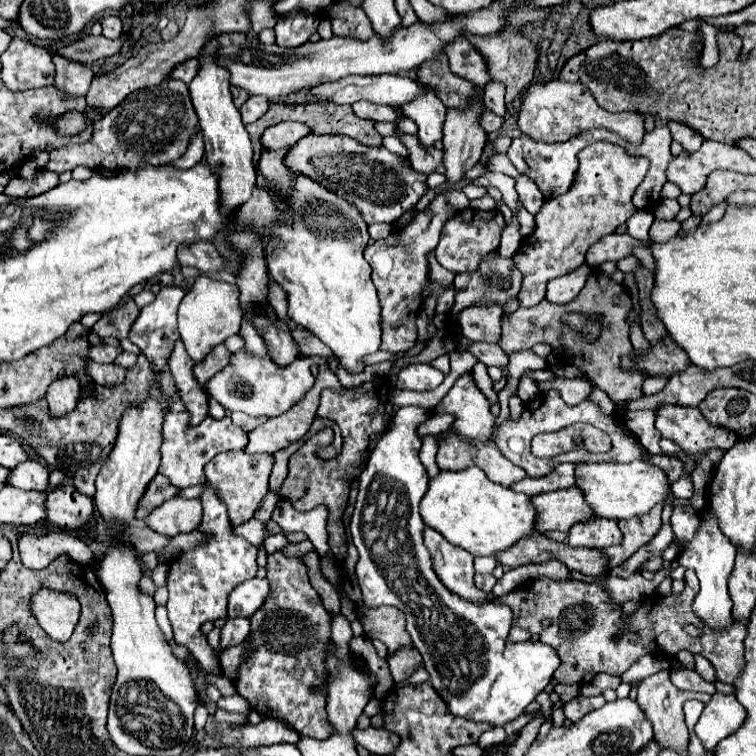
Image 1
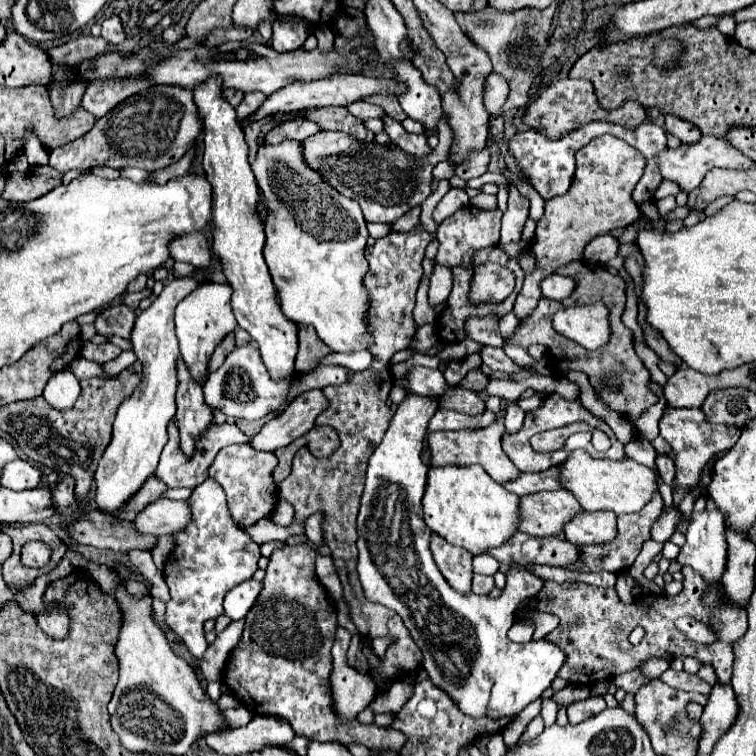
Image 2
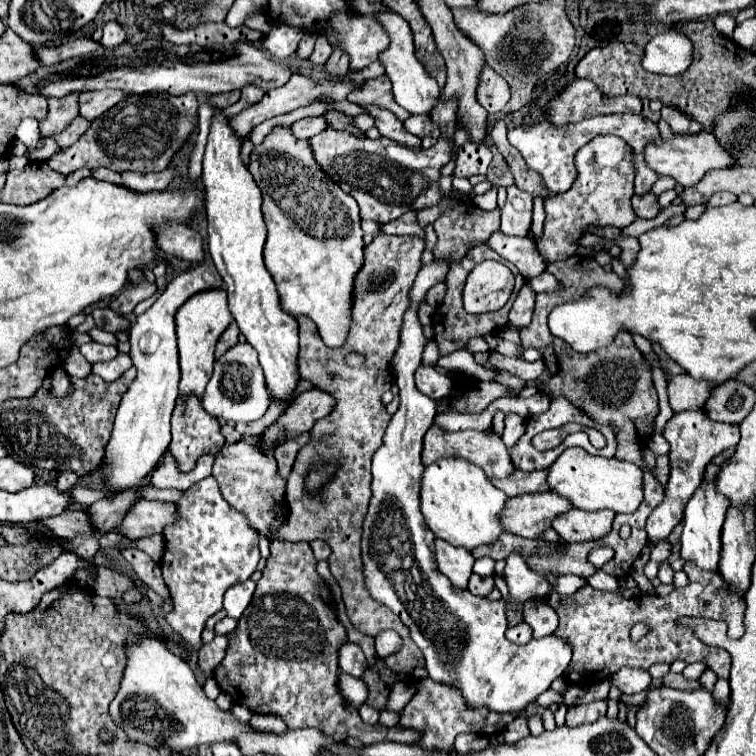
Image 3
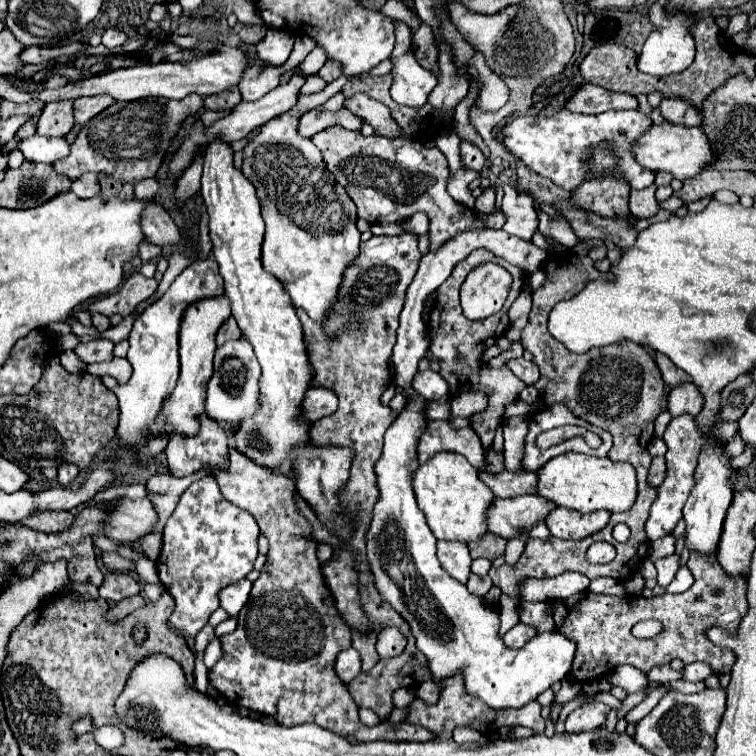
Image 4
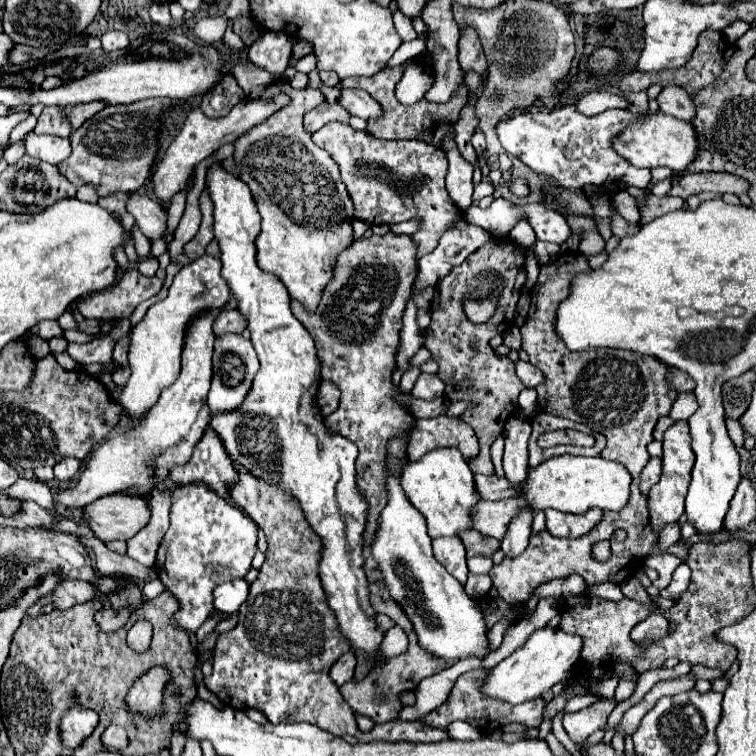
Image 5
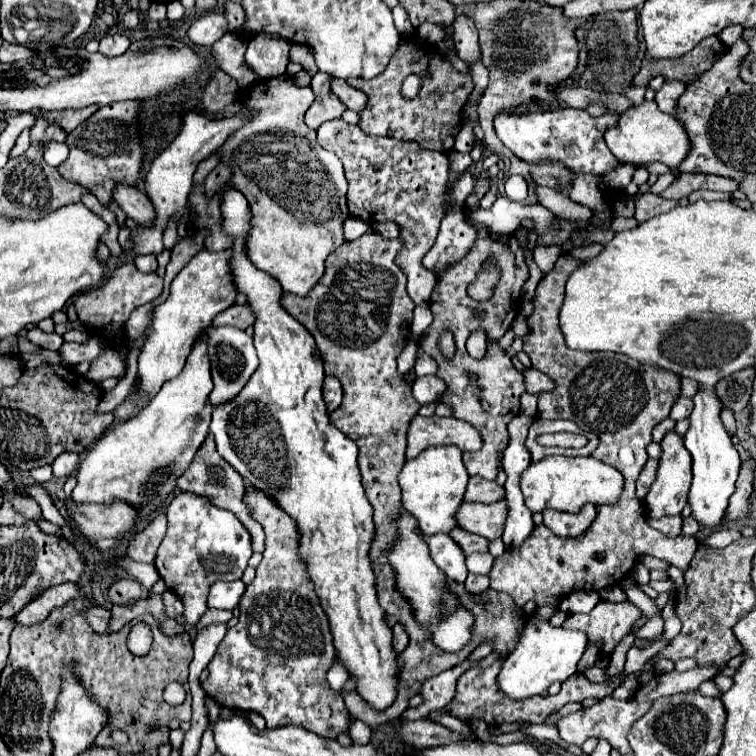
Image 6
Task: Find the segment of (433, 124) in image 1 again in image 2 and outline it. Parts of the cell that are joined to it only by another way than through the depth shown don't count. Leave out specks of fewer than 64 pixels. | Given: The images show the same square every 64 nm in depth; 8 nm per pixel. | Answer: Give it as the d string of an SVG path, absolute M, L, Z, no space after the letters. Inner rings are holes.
M400 64L394 68L396 80L404 80L408 84L408 92L400 98L400 106L408 118L420 122L424 126L426 136L438 130L438 122L442 120L442 100L434 86L428 86L420 72L412 64Z

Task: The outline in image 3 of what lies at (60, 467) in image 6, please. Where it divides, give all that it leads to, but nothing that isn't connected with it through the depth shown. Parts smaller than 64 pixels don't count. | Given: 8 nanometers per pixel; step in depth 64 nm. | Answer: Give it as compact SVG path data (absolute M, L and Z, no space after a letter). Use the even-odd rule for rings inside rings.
M62 472L56 480L56 488L60 488L58 492L62 492L62 494L70 492L76 484L78 484L78 476L74 472Z

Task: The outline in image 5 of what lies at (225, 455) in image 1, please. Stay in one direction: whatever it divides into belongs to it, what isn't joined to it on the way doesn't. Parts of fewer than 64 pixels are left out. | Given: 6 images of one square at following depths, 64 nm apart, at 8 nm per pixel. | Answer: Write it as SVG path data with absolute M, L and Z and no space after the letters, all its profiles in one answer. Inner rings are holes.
M234 462L234 468L238 472L238 482L228 484L228 494L236 502L238 508L242 508L252 520L260 526L260 530L266 534L268 550L266 550L266 562L260 568L258 578L250 584L250 596L240 606L238 612L238 624L234 630L220 634L216 642L216 656L214 656L214 670L204 680L206 686L232 708L256 708L260 710L272 724L280 722L310 722L316 724L336 736L352 734L360 742L440 742L450 738L448 732L440 732L436 728L428 728L420 722L404 722L404 720L392 720L386 724L376 724L370 732L362 732L356 724L356 716L350 708L350 704L344 700L340 688L330 678L330 666L338 660L340 654L350 650L348 640L342 636L338 628L336 614L328 606L326 592L320 584L318 576L318 560L320 560L320 538L316 532L312 532L302 508L296 504L292 494L284 490L280 484L270 484L258 476L254 476L250 470L246 470L242 464Z

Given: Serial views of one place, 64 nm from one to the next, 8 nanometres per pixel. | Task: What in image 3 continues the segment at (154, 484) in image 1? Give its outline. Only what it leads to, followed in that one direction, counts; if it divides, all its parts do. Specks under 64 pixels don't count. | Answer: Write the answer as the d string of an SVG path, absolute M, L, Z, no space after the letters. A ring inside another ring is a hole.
M134 488L128 492L122 492L122 496L116 496L116 500L98 500L90 506L92 512L92 520L96 524L96 528L100 532L108 532L110 528L116 528L122 524L124 516L128 514L128 510L132 510L132 506L140 500L140 490L142 488Z

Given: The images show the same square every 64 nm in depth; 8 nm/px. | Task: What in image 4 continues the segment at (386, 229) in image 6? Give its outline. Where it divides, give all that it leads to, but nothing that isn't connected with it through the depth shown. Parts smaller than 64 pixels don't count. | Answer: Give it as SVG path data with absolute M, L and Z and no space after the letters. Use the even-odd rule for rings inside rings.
M416 212L412 218L410 218L410 222L408 222L408 226L406 226L412 234L426 234L428 232L428 216L424 214L424 212Z

